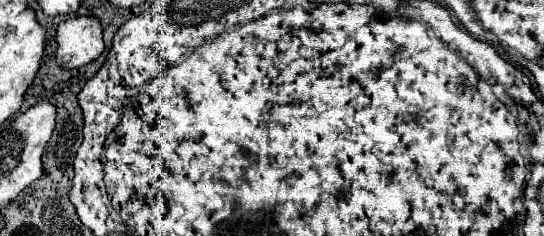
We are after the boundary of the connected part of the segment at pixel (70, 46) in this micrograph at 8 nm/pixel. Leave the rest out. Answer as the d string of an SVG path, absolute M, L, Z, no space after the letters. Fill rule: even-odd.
M91 16L67 18L57 26L55 62L65 68L81 68L97 60L103 52L101 24Z

